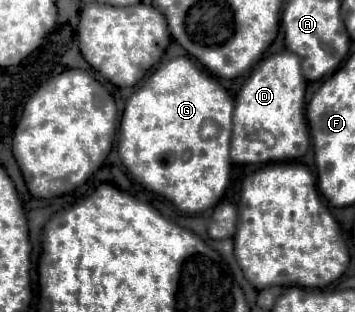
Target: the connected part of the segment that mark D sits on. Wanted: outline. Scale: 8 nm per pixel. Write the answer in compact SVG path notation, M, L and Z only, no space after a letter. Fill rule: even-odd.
M290 51L274 53L262 59L252 75L246 79L238 94L229 94L234 101L234 125L230 155L236 163L274 163L302 157L308 151L310 135L304 117L304 93L306 79L300 71L300 57ZM270 133L272 143L266 143L262 135Z

